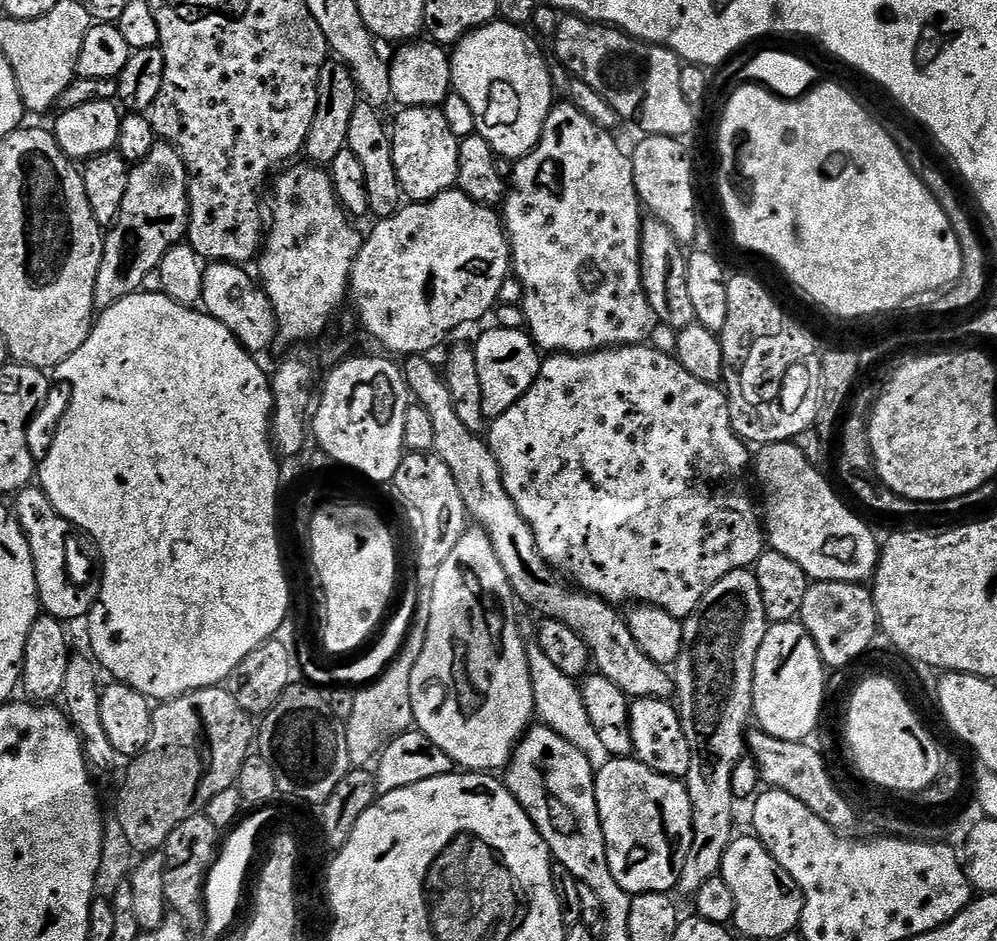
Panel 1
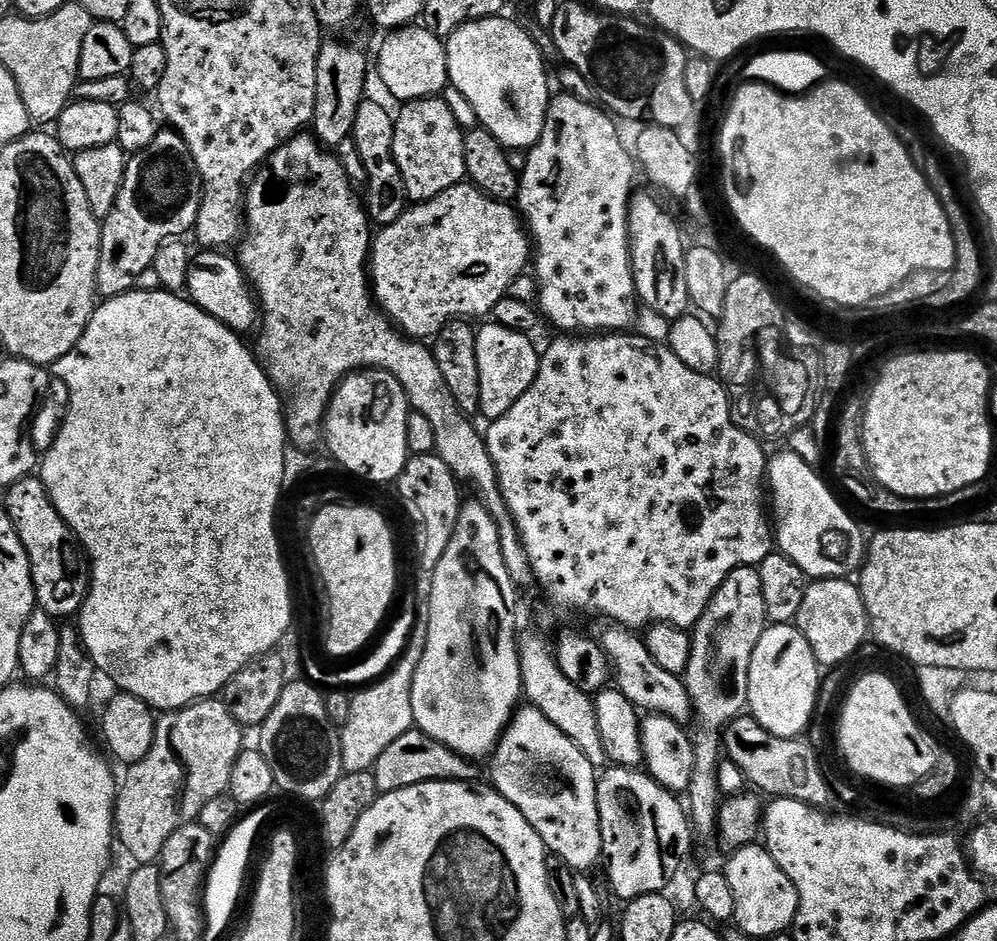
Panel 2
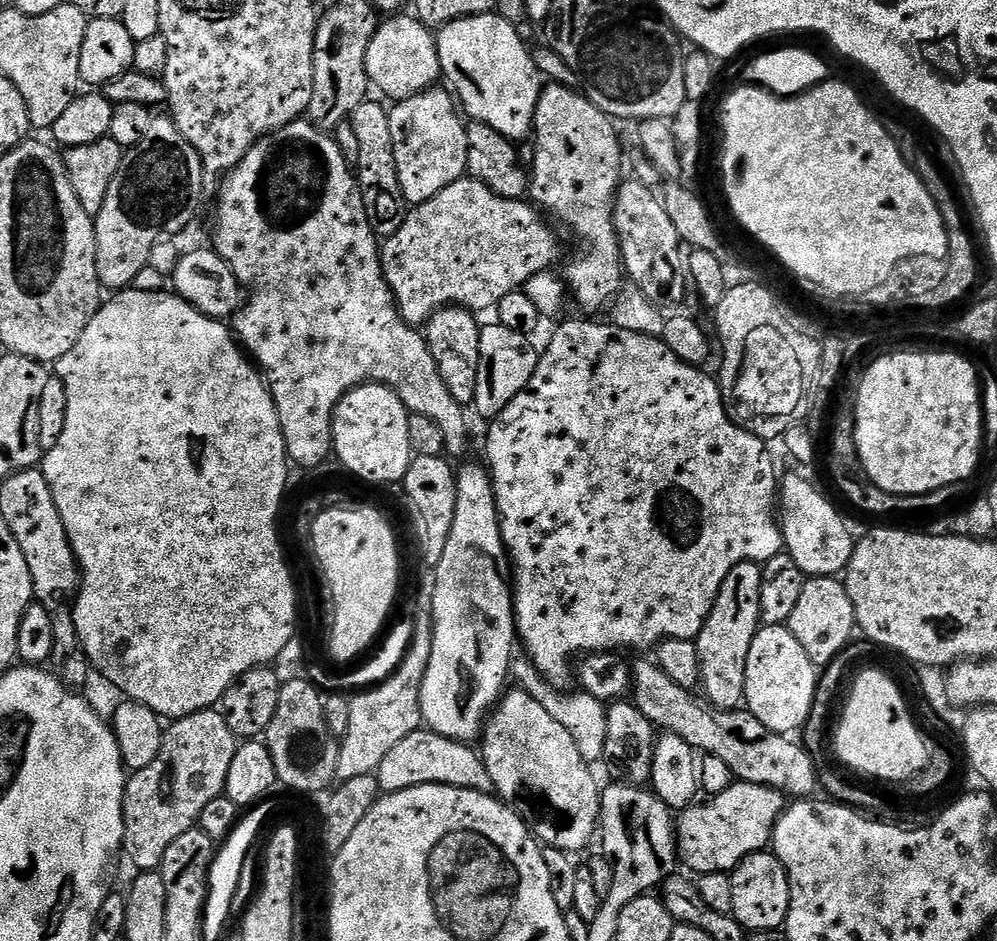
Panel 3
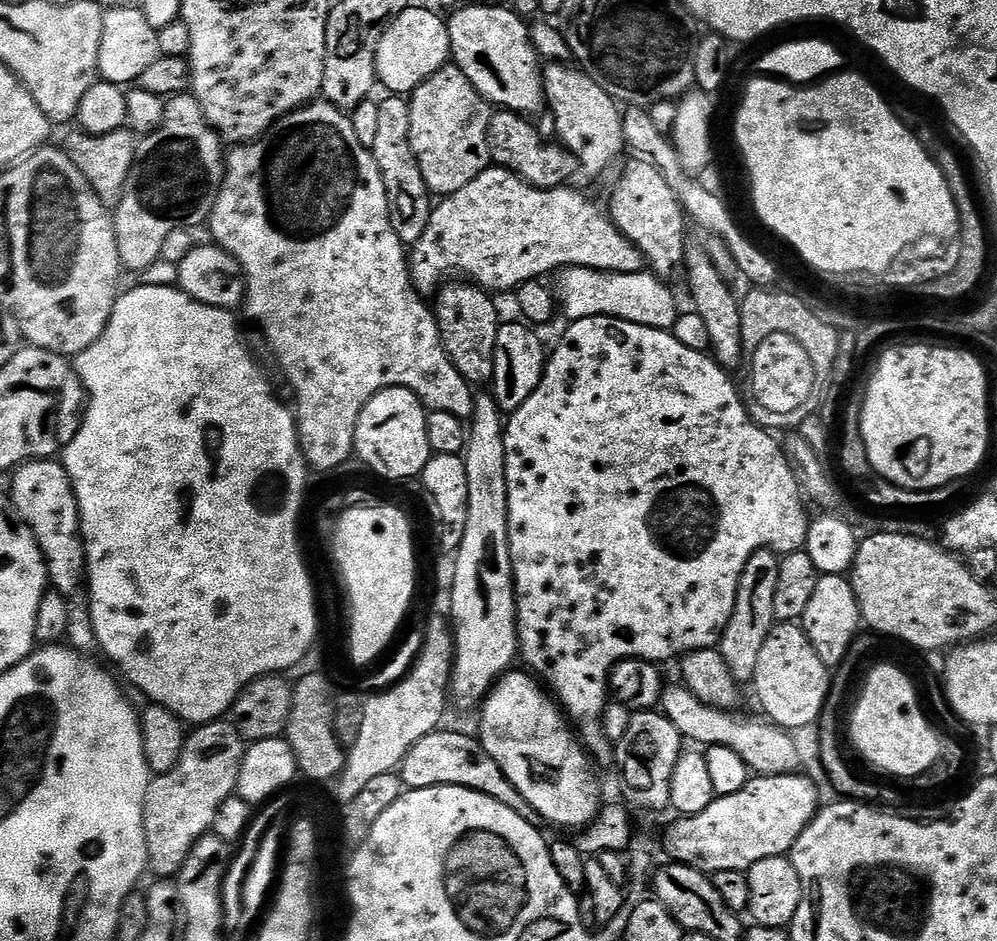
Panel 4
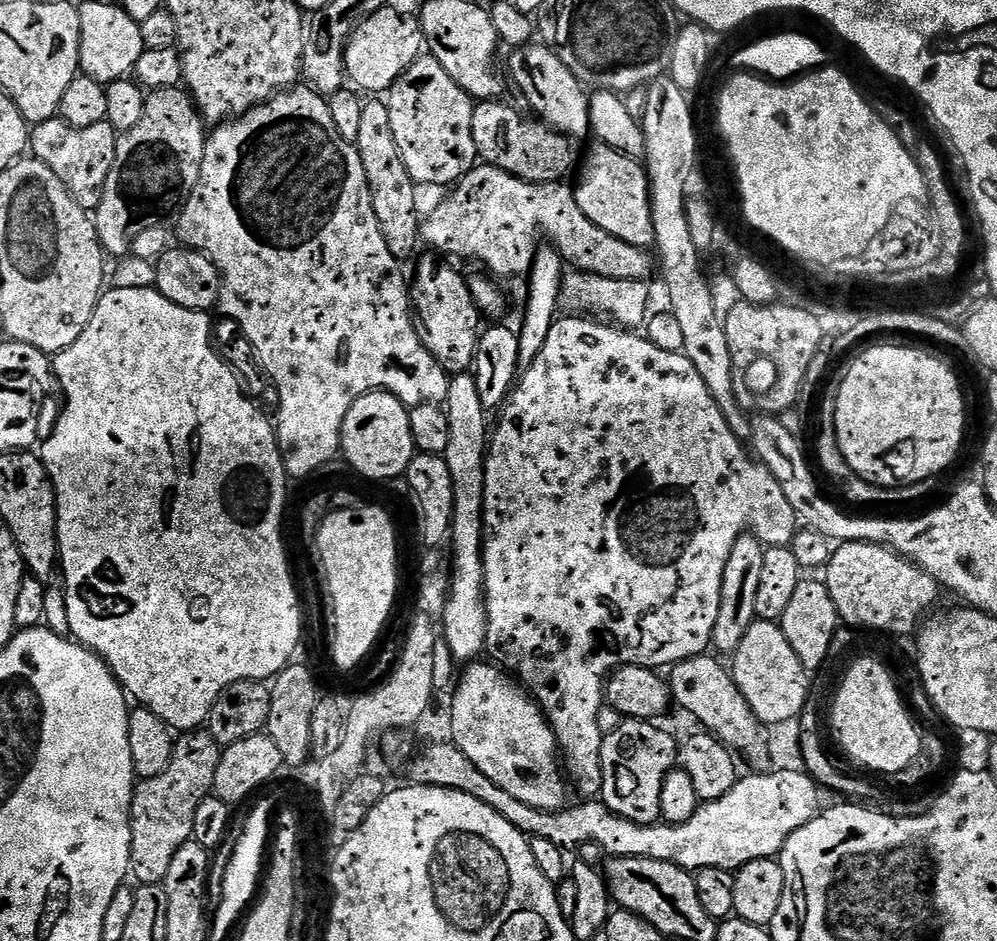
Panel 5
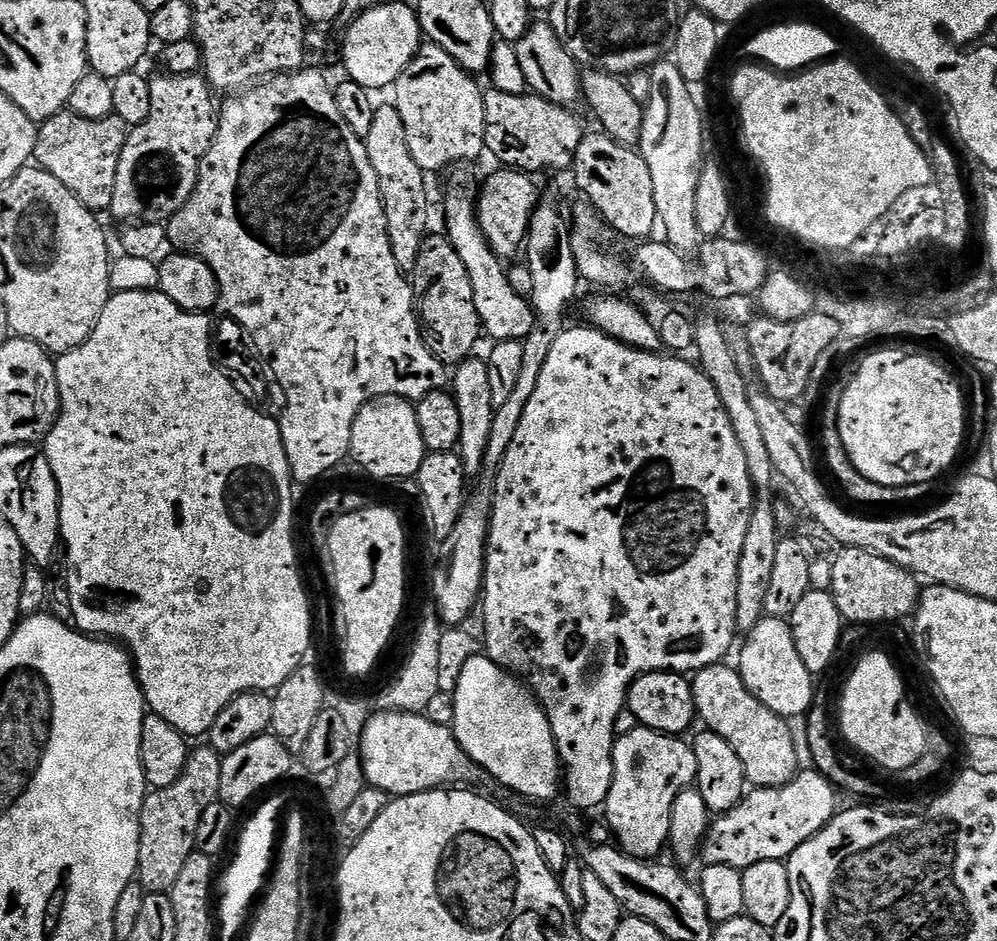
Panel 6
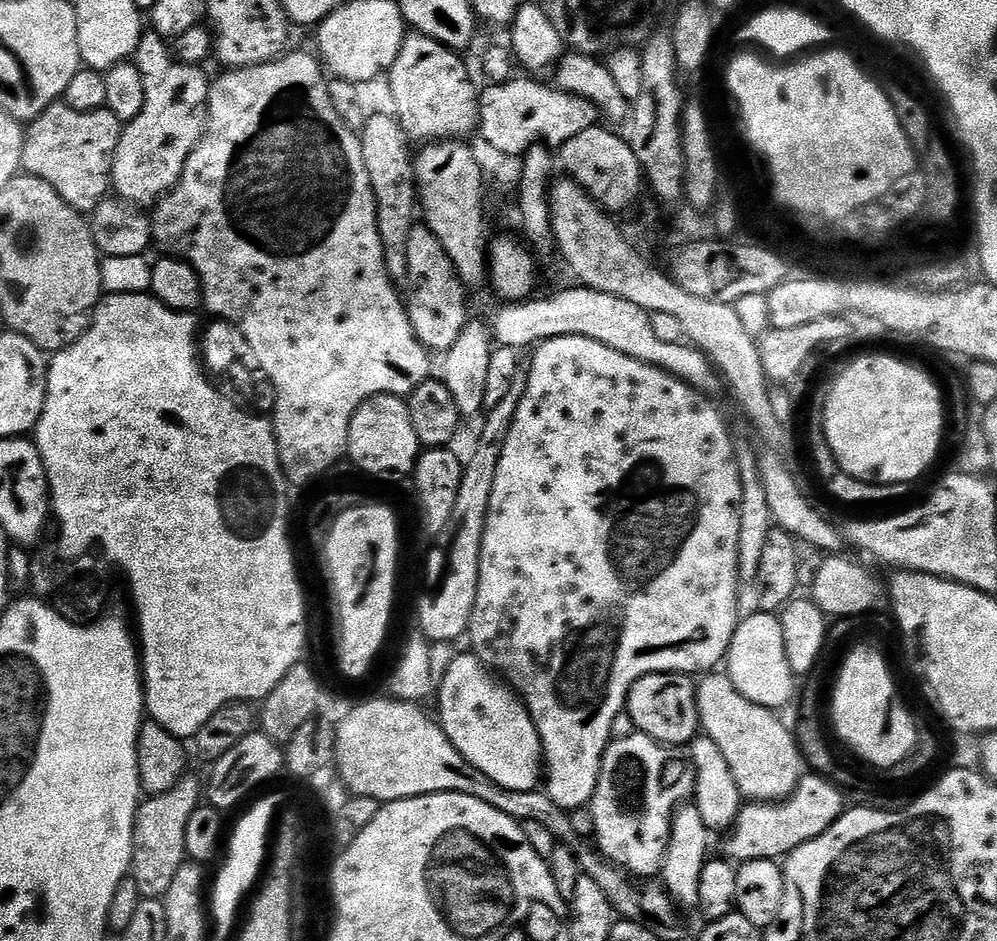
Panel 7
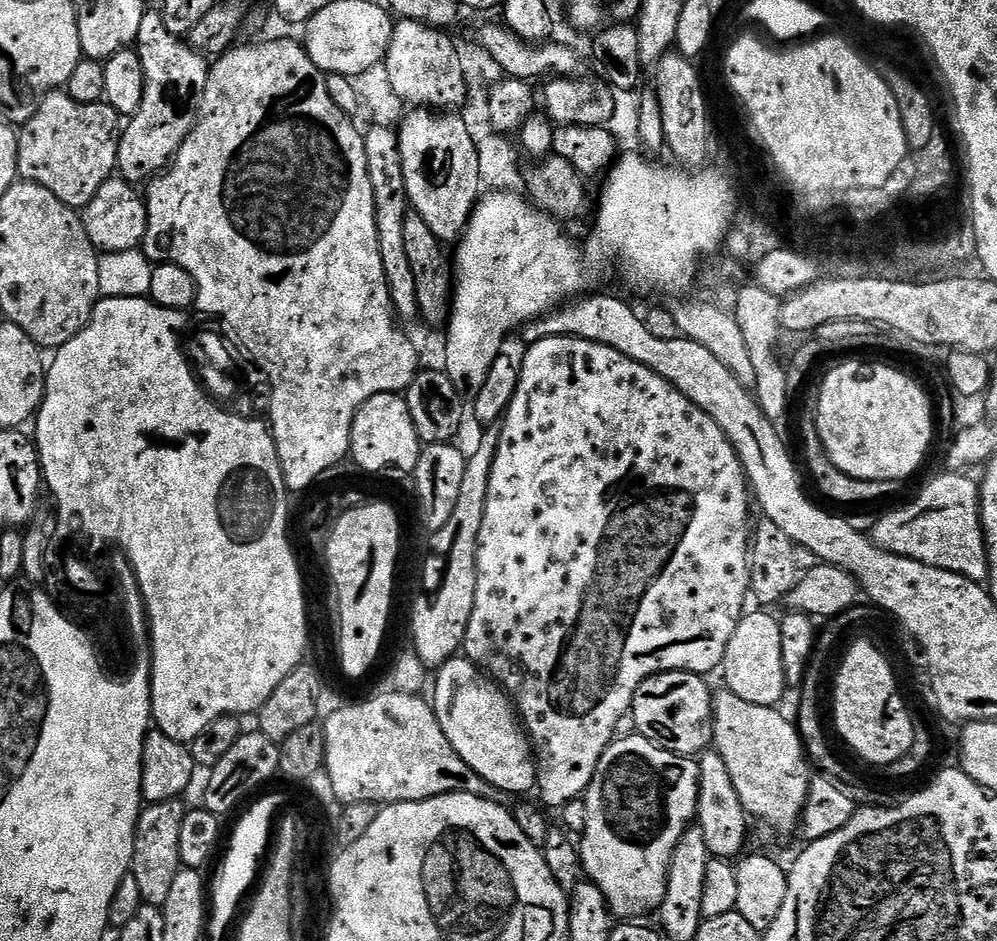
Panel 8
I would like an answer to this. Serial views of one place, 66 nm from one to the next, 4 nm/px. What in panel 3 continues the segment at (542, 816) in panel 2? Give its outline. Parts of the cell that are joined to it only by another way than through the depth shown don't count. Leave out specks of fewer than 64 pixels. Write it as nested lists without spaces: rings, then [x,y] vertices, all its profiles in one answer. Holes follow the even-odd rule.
[[[505,691],[482,729],[482,741],[484,740],[482,755],[492,779],[493,789],[505,804],[521,813],[529,812],[534,819],[540,820],[540,825],[534,828],[534,832],[547,847],[577,854],[576,852],[582,851],[597,835],[601,785],[596,785],[591,772],[593,769],[579,753],[570,731],[556,722],[545,707],[536,702],[528,692],[515,691]]]

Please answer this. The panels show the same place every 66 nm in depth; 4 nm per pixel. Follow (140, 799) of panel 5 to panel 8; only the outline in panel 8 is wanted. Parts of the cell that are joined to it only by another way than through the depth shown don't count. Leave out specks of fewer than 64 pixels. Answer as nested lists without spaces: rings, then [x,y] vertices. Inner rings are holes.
[[[177,798],[148,804],[141,811],[136,823],[130,872],[138,882],[139,893],[147,907],[163,909],[166,898],[170,898],[170,886],[174,886],[174,878],[182,871],[178,854],[178,837],[186,811],[184,802],[183,799]]]

